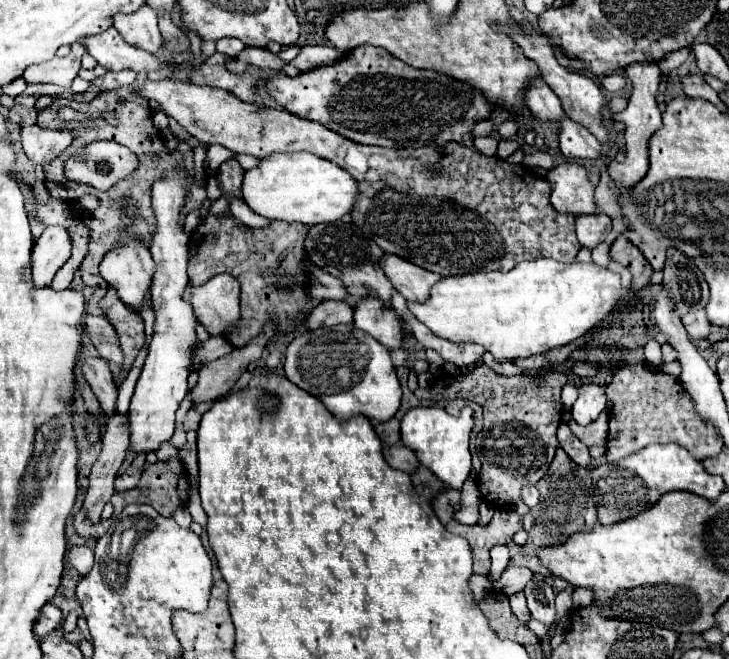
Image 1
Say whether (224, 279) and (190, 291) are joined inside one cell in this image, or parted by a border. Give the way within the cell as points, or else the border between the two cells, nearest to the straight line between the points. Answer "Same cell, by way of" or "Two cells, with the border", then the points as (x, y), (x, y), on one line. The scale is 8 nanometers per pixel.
Same cell, by way of (197, 291)

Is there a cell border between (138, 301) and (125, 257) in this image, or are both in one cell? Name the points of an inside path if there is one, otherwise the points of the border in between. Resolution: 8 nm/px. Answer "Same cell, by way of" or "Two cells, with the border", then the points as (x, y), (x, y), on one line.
Same cell, by way of (127, 288)

